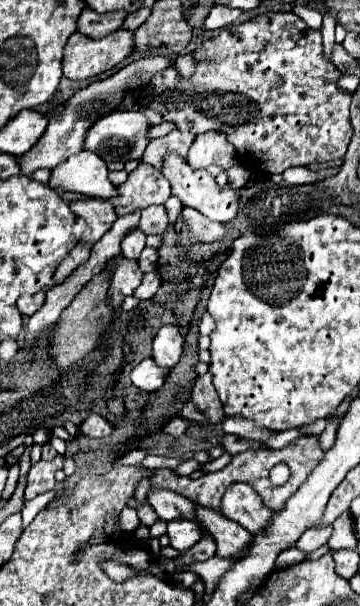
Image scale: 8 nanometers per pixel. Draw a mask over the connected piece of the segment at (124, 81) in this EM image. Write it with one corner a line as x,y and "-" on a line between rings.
152,56
152,58
134,60
132,64
124,66
114,76
110,76
106,80
92,82
88,88
76,92
68,100
68,106
64,108
64,114
60,118
58,116
52,116
52,120
48,122
48,128
46,128
44,136
24,156
18,156
16,158
16,160
20,160
20,174
32,176
38,168
52,170
54,166
58,166
60,162
64,162
68,156
84,150
84,134
88,132
88,128
98,118
102,118
108,110
114,110
114,106
118,106
122,102
122,98
126,96
126,92
136,90
136,88
142,88
144,84
148,84
148,76
154,76
156,72
164,70
168,64
170,64
170,60
164,58
164,56

